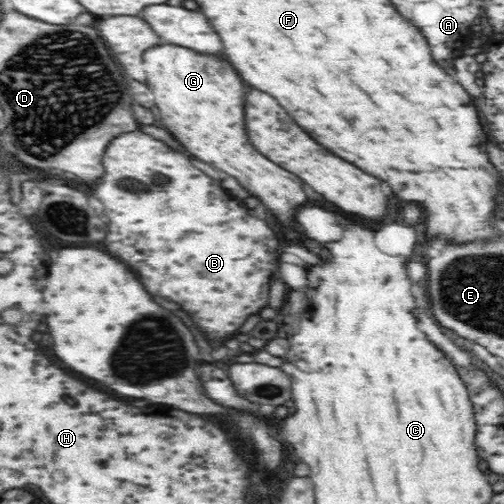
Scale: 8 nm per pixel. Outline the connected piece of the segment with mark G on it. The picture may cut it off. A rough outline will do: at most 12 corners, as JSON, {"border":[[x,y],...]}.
{"border":[[143,53],[162,126],[234,176],[284,228],[304,182],[246,140],[232,64]]}

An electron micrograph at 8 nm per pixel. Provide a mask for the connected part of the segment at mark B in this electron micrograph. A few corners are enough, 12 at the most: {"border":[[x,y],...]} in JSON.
{"border":[[140,130],[104,248],[208,342],[268,308],[278,236]]}

